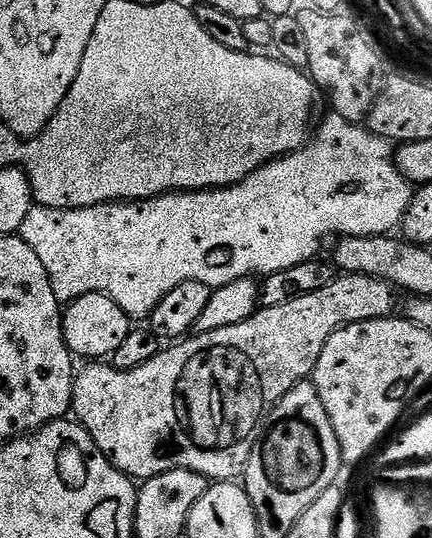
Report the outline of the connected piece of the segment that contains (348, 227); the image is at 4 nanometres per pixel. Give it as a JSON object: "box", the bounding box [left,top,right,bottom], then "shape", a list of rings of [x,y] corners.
{"box":[19,112,414,319],"shape":[[[330,112],[328,116],[322,119],[318,129],[316,126],[315,132],[300,149],[288,153],[286,157],[276,157],[275,160],[267,162],[251,175],[247,175],[247,179],[243,179],[237,185],[228,185],[225,189],[165,193],[162,197],[149,197],[145,201],[110,201],[108,205],[92,205],[82,209],[52,209],[46,205],[34,204],[27,219],[23,219],[23,227],[19,236],[22,241],[27,243],[27,247],[31,247],[31,251],[35,251],[35,255],[39,255],[39,263],[43,263],[43,271],[47,271],[47,279],[51,279],[51,291],[55,291],[58,301],[68,303],[83,295],[102,293],[115,299],[115,303],[119,303],[119,307],[123,307],[123,311],[130,319],[137,319],[137,317],[145,319],[150,313],[153,313],[159,299],[163,299],[163,295],[167,295],[167,291],[175,291],[175,287],[179,287],[179,283],[194,281],[195,283],[207,283],[211,287],[235,283],[235,279],[253,277],[258,275],[257,273],[268,275],[275,271],[287,271],[287,267],[295,267],[295,263],[312,261],[320,254],[317,252],[321,249],[321,241],[327,240],[328,237],[333,237],[332,239],[384,237],[392,234],[405,217],[407,207],[413,198],[414,186],[397,170],[394,150],[384,137],[377,137],[370,133],[368,128],[343,119],[338,113]]]}

